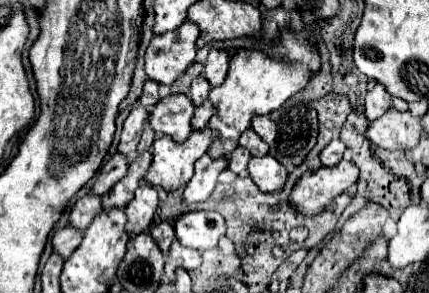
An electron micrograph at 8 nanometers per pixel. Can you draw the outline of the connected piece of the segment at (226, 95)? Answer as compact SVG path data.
M282 31L280 43L268 53L260 49L242 49L230 59L228 77L220 87L214 87L208 95L216 113L210 119L210 129L220 135L220 145L210 151L212 157L228 157L236 147L240 135L250 129L256 115L266 115L278 109L288 97L306 87L310 73L318 71L320 57L308 41L296 37L296 33Z

